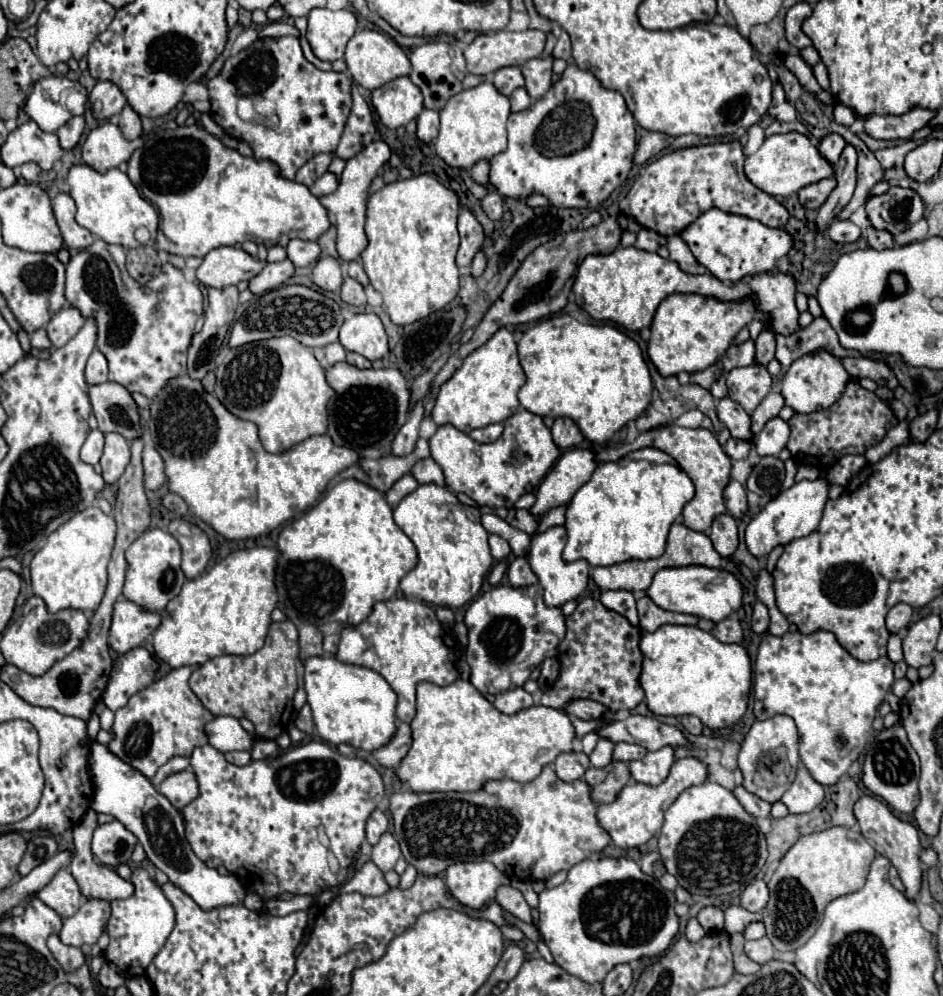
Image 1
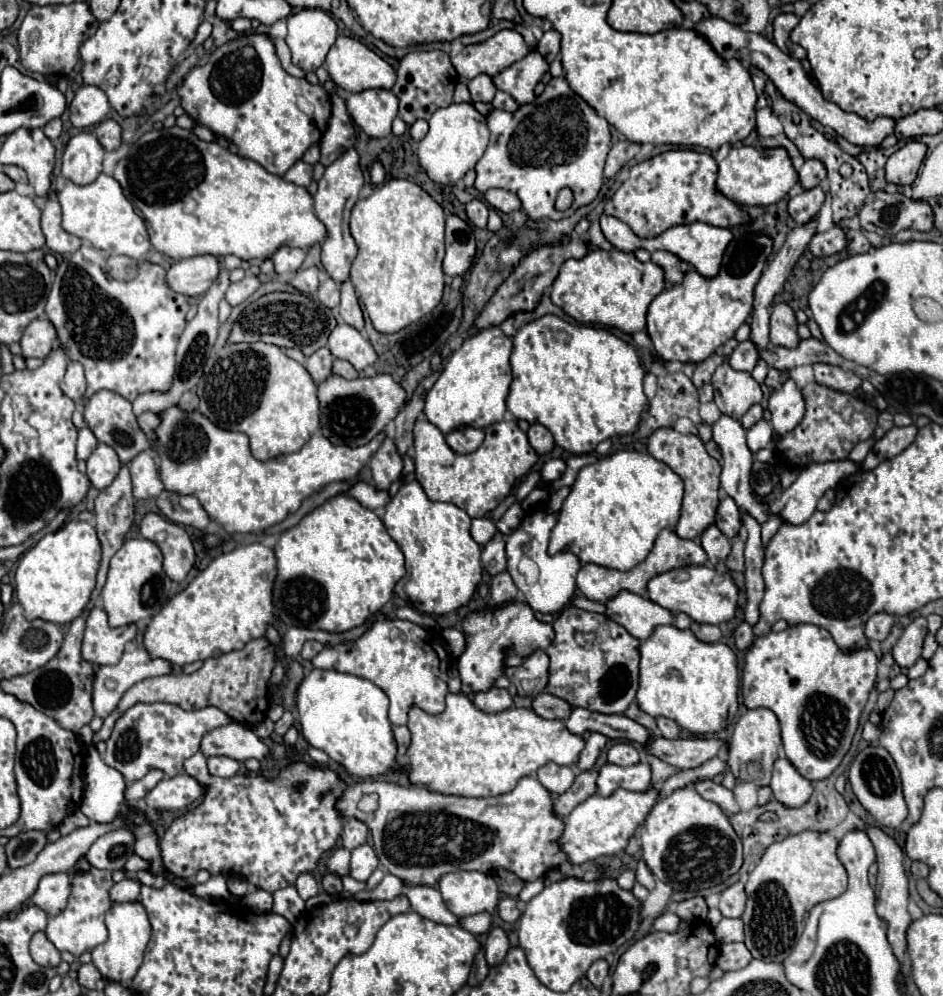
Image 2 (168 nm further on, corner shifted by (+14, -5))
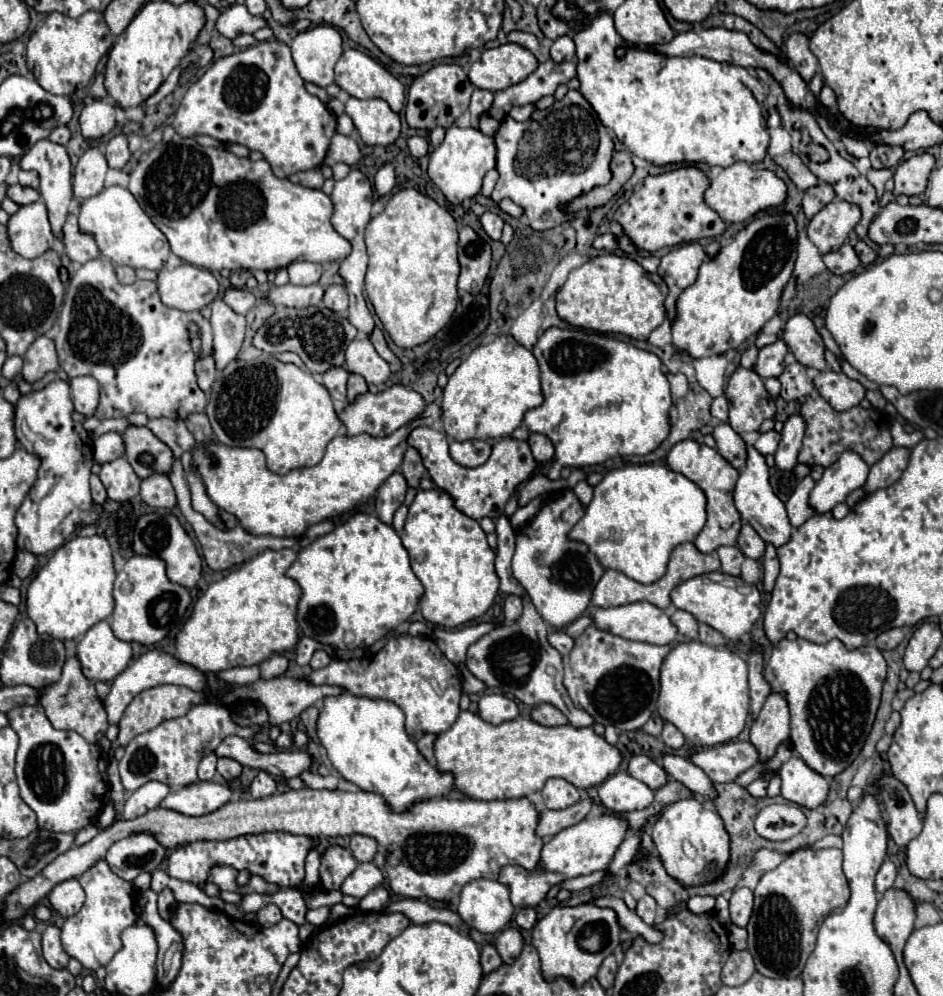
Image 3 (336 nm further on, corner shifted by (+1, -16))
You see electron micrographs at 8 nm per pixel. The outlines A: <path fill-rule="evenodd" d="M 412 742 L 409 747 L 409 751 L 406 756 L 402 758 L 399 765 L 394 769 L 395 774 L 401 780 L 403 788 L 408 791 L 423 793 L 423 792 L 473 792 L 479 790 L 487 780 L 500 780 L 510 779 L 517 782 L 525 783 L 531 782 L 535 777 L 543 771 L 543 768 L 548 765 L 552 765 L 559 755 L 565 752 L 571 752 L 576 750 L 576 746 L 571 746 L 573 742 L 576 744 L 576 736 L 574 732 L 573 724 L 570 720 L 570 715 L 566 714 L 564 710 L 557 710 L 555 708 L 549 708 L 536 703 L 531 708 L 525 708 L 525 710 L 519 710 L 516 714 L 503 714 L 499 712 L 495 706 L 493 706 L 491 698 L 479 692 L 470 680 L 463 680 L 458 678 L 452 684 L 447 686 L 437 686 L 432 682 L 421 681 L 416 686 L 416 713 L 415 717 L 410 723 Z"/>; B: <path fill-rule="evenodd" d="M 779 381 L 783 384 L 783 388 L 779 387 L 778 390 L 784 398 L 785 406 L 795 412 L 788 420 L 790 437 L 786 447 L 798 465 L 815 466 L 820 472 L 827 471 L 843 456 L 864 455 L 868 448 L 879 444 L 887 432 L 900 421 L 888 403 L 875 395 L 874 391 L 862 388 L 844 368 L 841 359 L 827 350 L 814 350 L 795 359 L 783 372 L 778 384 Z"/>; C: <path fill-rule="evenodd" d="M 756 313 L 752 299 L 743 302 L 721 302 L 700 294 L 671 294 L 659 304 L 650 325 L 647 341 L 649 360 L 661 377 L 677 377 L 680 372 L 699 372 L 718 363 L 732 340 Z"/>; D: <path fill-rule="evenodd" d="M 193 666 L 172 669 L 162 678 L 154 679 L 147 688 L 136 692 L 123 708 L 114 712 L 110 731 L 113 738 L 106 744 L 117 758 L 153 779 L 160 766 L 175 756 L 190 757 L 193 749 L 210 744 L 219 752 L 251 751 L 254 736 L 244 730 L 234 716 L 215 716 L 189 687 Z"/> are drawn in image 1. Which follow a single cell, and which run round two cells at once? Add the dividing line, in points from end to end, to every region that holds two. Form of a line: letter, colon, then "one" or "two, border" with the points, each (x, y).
A: one
B: two, border (851, 378), (842, 394), (828, 407), (807, 413), (795, 413)
C: one
D: two, border (214, 717), (203, 726), (208, 742)

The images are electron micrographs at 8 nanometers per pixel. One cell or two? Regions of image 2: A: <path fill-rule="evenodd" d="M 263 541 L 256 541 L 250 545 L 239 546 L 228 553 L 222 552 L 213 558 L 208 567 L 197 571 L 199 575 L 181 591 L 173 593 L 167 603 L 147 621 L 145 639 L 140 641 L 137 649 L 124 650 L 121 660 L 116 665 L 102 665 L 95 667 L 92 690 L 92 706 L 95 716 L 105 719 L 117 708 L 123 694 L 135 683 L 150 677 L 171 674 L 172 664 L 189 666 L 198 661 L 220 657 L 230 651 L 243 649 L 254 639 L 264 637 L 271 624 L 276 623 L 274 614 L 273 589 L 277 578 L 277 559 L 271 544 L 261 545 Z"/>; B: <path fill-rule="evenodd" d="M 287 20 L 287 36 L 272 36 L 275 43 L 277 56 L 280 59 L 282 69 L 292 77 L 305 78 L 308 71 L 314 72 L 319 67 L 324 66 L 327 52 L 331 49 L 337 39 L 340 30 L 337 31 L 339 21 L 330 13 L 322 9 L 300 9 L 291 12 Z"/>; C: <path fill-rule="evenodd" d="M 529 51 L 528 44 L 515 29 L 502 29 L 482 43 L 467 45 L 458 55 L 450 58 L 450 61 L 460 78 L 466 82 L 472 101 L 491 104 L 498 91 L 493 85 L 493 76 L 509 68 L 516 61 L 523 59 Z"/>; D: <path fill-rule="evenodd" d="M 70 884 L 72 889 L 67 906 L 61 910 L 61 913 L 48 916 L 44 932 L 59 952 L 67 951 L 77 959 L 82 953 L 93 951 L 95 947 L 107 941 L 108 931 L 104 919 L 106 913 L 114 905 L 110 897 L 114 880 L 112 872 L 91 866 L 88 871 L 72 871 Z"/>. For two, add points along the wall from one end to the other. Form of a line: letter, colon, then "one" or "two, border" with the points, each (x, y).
A: two, border (140, 644), (150, 656), (164, 658), (172, 663)
B: two, border (284, 38), (291, 55), (291, 60), (306, 71)
C: two, border (492, 78), (488, 74), (482, 73), (465, 81)
D: one

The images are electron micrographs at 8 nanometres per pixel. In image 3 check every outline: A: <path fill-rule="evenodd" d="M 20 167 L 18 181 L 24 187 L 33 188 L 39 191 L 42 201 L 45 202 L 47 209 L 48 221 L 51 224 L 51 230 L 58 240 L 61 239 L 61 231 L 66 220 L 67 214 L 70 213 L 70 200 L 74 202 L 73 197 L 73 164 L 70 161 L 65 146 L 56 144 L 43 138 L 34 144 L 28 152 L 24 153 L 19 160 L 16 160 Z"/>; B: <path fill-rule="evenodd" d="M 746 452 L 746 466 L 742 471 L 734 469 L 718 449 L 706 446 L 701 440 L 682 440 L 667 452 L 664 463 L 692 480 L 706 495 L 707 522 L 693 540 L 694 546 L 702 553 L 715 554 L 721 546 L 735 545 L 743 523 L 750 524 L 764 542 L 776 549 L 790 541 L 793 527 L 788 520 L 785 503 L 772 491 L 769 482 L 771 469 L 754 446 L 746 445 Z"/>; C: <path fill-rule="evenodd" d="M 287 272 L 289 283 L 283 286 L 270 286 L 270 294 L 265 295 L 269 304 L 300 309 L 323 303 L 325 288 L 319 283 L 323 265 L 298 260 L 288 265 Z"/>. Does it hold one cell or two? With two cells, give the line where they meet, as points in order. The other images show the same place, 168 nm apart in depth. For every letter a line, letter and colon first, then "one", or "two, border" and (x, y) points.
A: two, border (21, 170), (33, 170), (38, 175), (39, 190)
B: two, border (739, 471), (733, 487), (732, 498), (743, 522)
C: two, border (289, 283), (297, 285), (318, 283)

